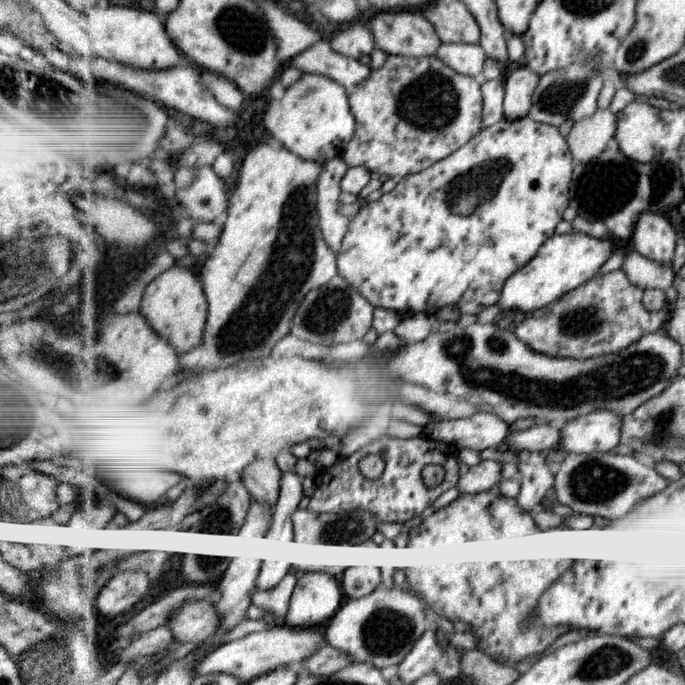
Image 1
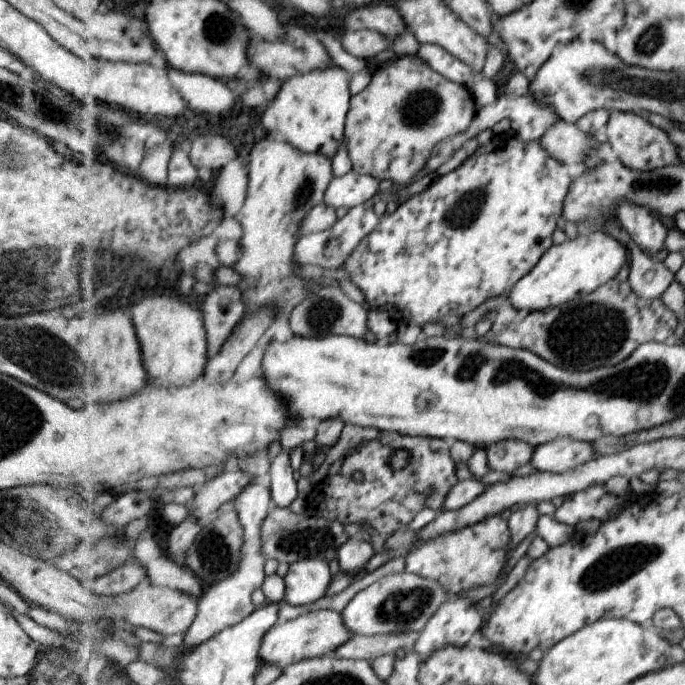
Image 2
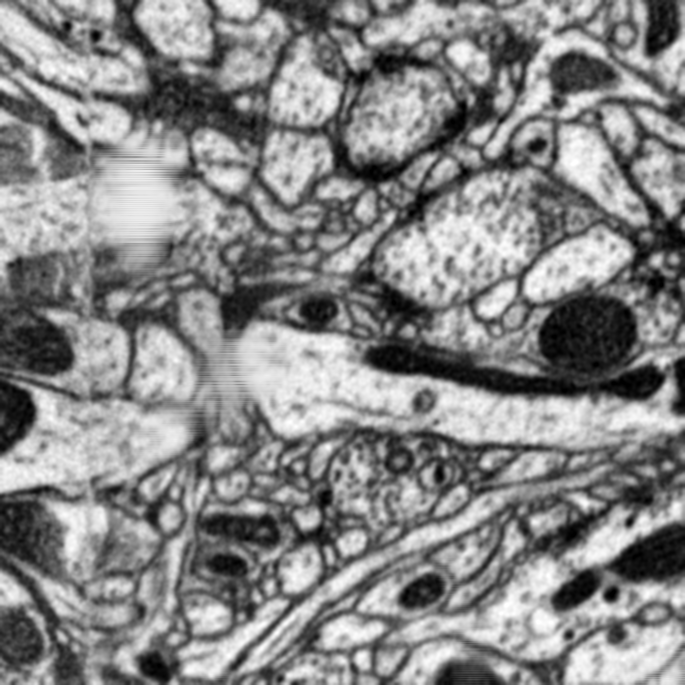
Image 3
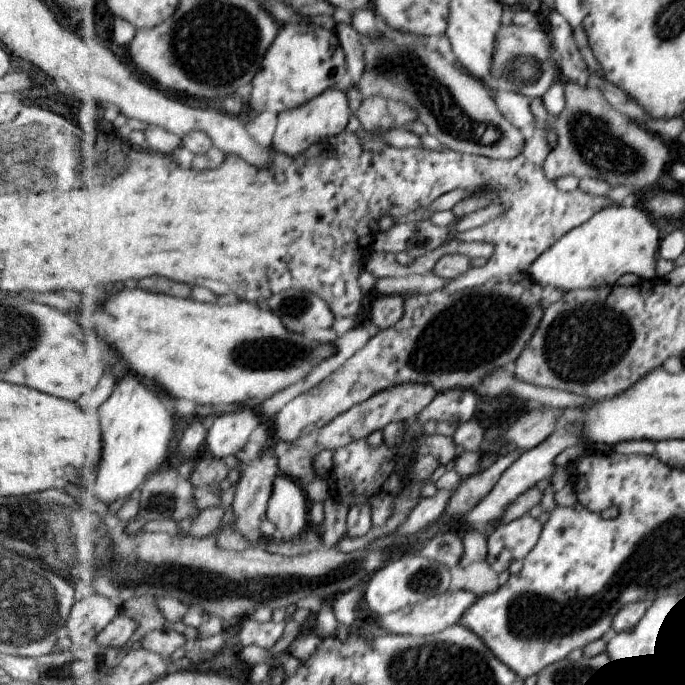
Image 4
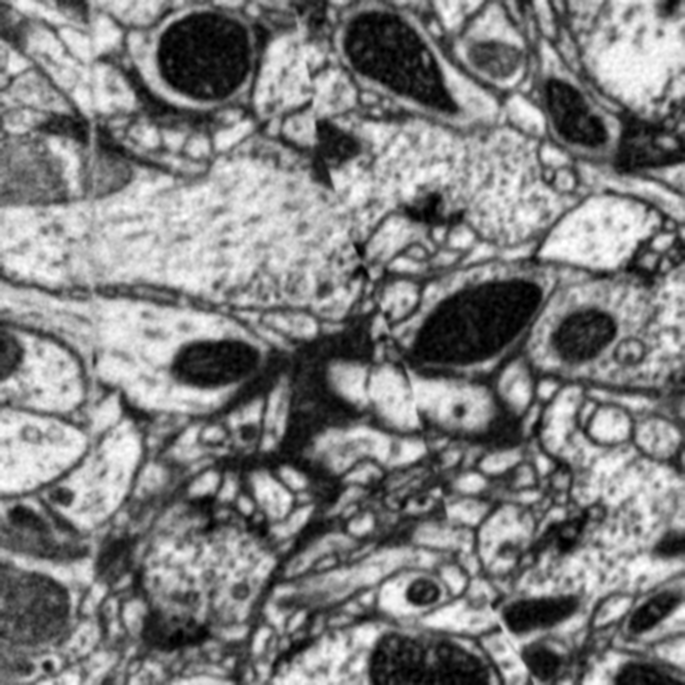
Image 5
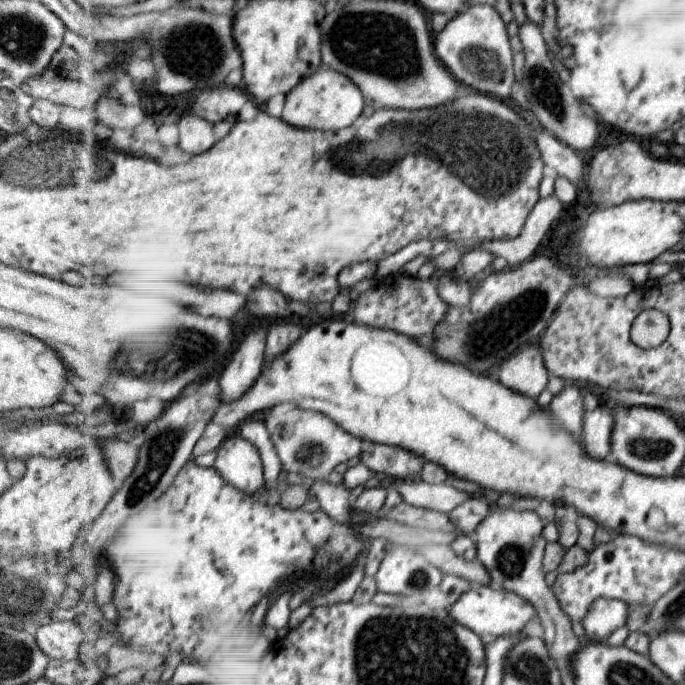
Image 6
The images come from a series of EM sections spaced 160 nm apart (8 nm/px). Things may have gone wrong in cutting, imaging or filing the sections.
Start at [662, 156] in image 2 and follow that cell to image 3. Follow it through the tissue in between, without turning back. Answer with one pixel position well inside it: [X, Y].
[623, 130]

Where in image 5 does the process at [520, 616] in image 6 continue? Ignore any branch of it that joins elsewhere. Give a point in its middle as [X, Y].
[464, 618]

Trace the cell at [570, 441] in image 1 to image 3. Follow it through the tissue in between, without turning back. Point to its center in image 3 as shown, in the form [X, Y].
[532, 465]

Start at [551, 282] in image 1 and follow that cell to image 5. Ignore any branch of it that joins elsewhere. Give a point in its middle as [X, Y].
[605, 233]

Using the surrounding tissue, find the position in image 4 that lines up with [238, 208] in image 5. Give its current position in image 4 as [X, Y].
[234, 197]

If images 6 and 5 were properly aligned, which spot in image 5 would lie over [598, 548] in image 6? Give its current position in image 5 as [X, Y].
[594, 537]

